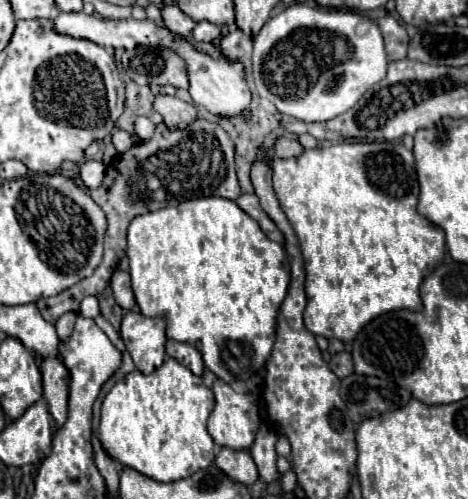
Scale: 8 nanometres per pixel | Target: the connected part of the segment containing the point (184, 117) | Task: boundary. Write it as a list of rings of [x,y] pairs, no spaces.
[[[155,96],[153,108],[163,116],[163,122],[171,130],[185,130],[191,122],[195,122],[195,118],[199,118],[197,108],[177,96]]]

